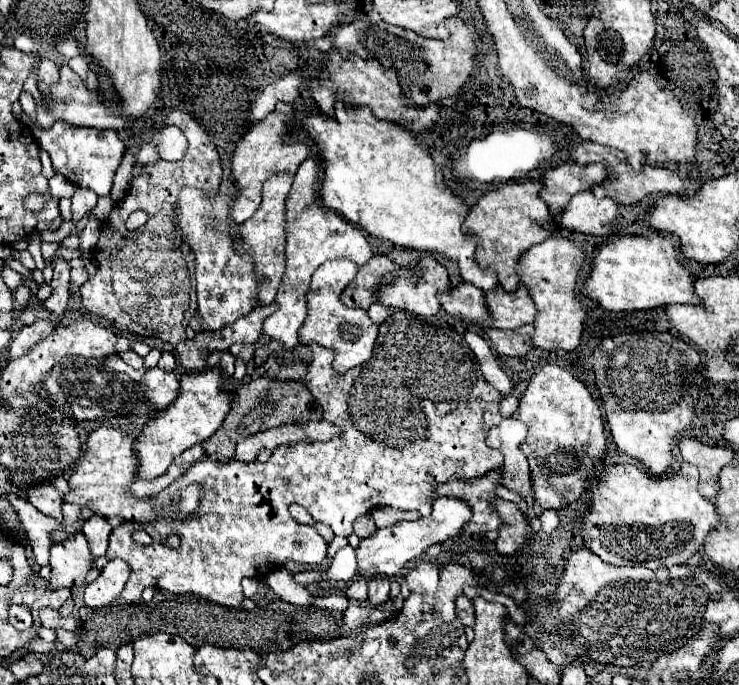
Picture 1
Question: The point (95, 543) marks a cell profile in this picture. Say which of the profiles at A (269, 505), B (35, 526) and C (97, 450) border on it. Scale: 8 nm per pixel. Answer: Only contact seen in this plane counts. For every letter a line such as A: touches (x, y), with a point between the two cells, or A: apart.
A: touches (107, 546)
B: apart
C: touches (100, 515)

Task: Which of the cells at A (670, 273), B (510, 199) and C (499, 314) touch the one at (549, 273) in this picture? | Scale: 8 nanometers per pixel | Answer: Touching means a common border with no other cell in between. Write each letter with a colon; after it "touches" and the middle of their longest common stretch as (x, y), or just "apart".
A: touches (580, 283)
B: touches (524, 252)
C: touches (532, 300)

